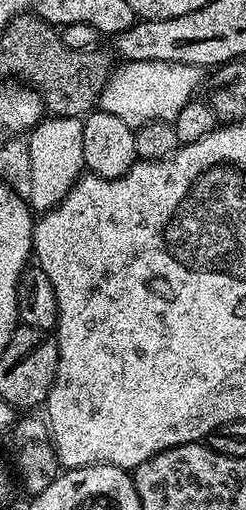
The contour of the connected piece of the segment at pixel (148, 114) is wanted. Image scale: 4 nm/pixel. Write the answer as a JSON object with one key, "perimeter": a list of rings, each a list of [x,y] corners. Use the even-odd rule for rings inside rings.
{"perimeter":[[[130,61],[126,62],[125,64],[121,65],[121,69],[117,70],[108,78],[106,85],[104,86],[102,92],[100,93],[100,100],[99,100],[99,107],[100,110],[104,113],[109,113],[117,116],[123,123],[131,128],[139,128],[142,125],[146,125],[151,121],[170,121],[172,122],[176,115],[178,115],[181,111],[181,107],[185,106],[189,100],[194,98],[194,93],[199,85],[202,84],[203,81],[203,74],[202,70],[196,65],[189,65],[189,64],[173,64],[169,63],[168,61]]]}

